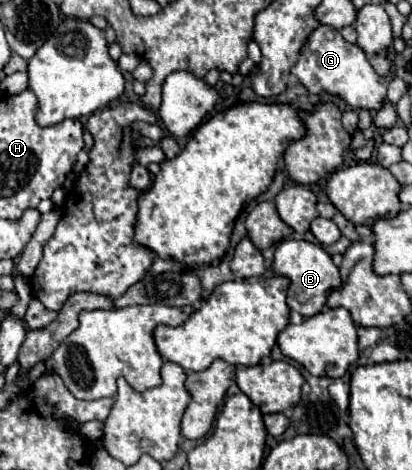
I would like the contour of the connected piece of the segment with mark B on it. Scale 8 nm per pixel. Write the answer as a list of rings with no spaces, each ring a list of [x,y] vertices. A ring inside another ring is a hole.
[[[296,239],[282,241],[274,251],[272,269],[276,275],[290,279],[286,303],[292,311],[298,311],[302,317],[312,317],[312,315],[320,313],[322,307],[326,305],[330,291],[334,291],[342,285],[338,267],[332,263],[332,257],[320,245],[314,245],[308,241],[296,241]]]

